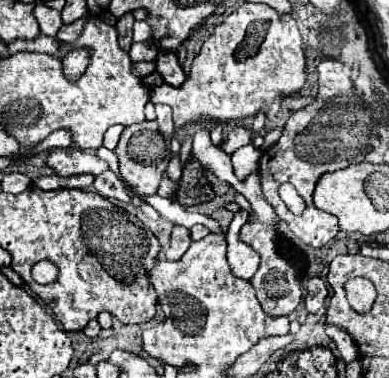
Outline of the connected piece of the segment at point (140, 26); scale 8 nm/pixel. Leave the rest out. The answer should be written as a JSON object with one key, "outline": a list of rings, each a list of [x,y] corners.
{"outline":[[[135,21],[133,25],[133,41],[149,41],[149,27],[145,21]]]}

